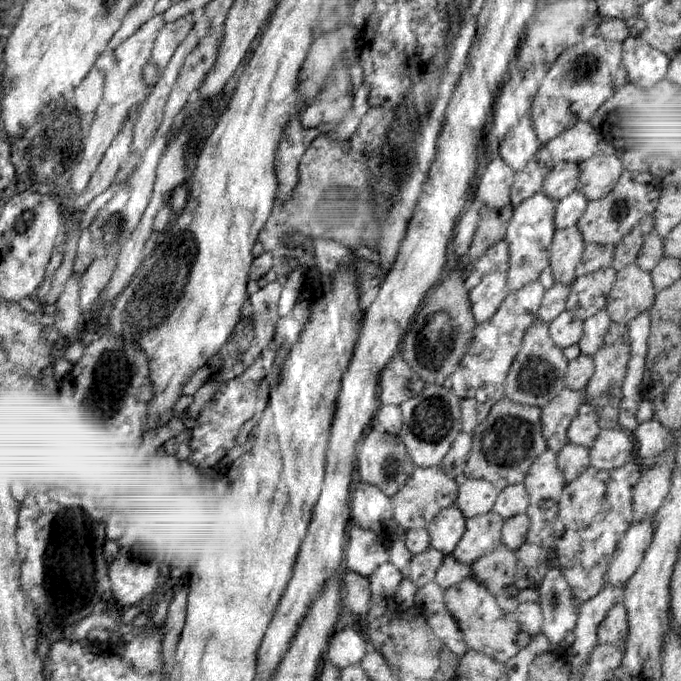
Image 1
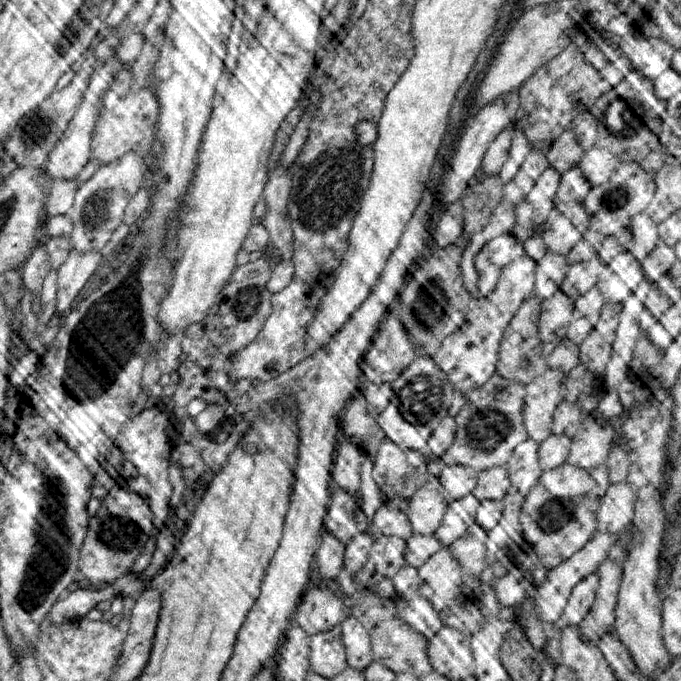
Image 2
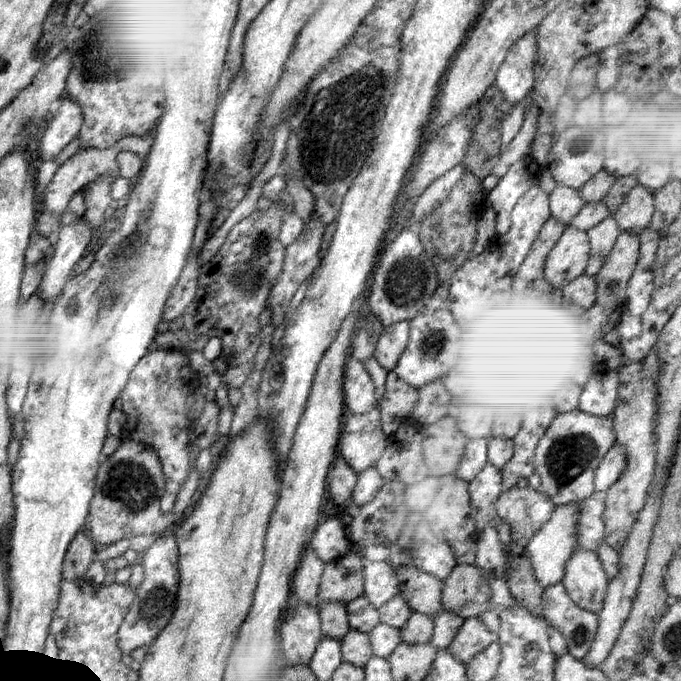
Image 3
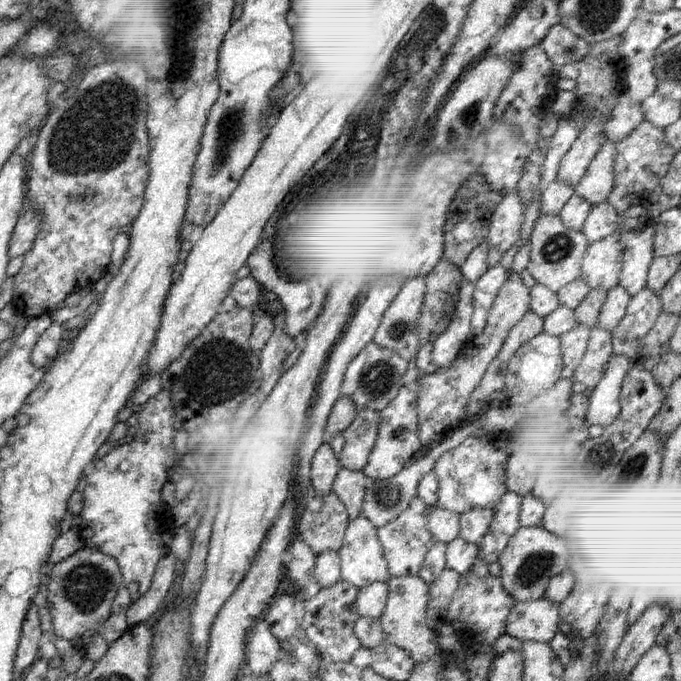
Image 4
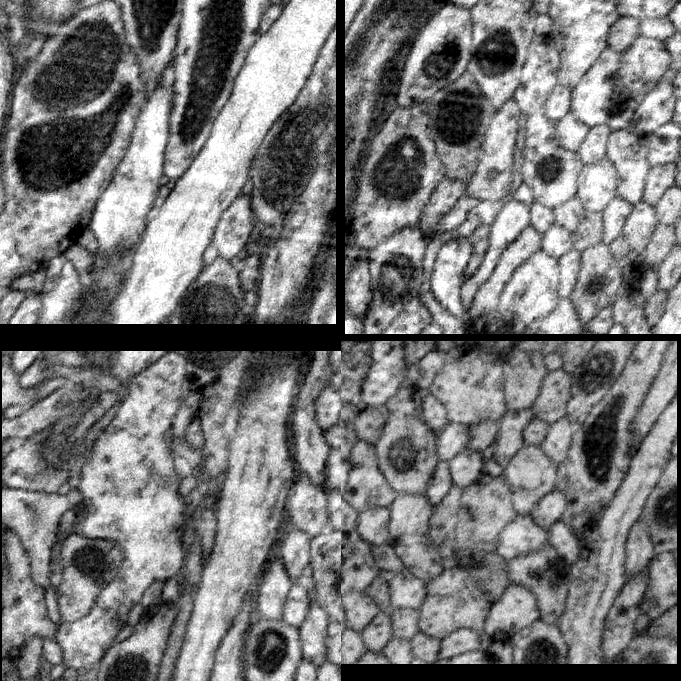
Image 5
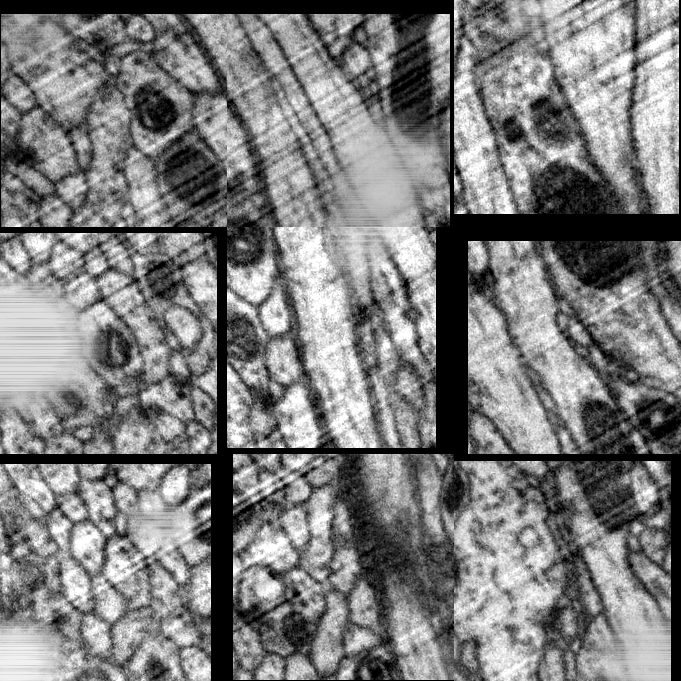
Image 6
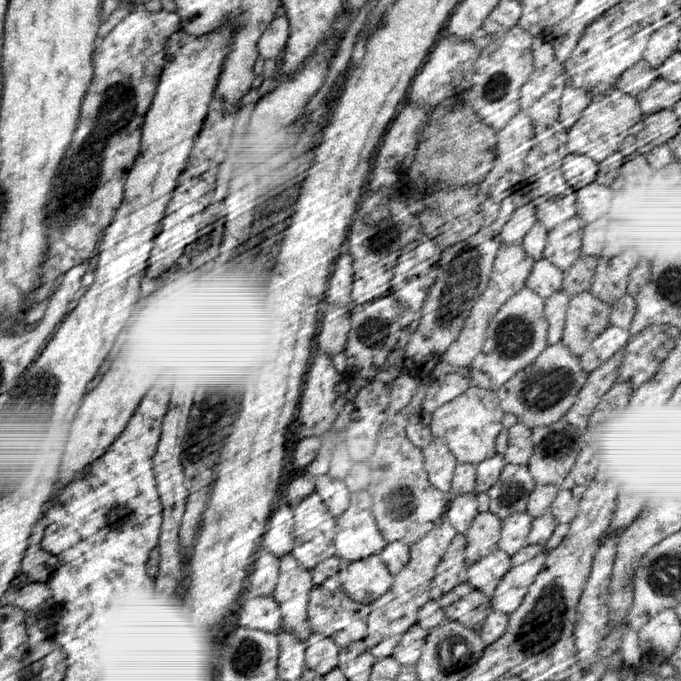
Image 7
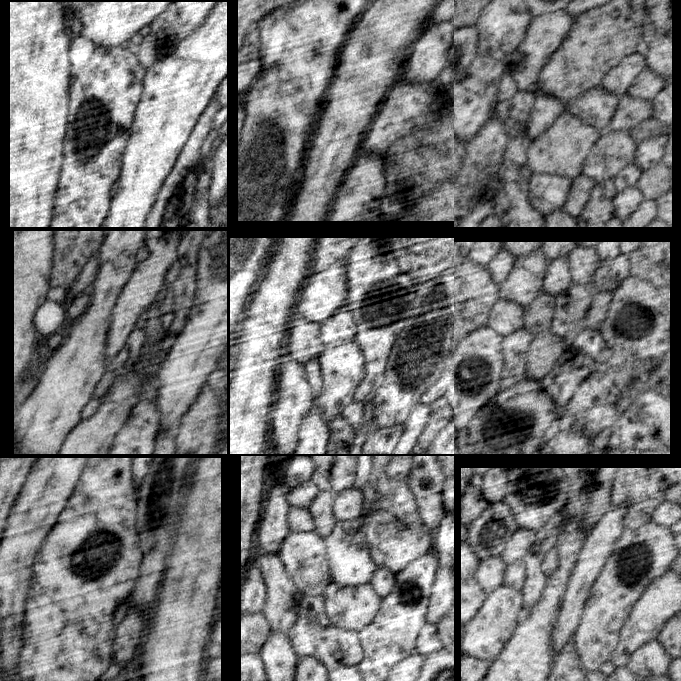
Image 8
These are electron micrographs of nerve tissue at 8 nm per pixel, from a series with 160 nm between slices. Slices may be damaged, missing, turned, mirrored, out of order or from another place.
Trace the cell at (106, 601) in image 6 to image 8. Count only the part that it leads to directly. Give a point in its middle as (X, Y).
(466, 597)

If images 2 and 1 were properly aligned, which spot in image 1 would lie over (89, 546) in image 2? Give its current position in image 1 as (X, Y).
(112, 577)

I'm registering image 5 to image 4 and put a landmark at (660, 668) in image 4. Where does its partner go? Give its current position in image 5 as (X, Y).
(669, 575)

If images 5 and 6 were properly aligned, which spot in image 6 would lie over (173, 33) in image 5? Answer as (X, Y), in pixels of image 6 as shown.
(470, 90)

